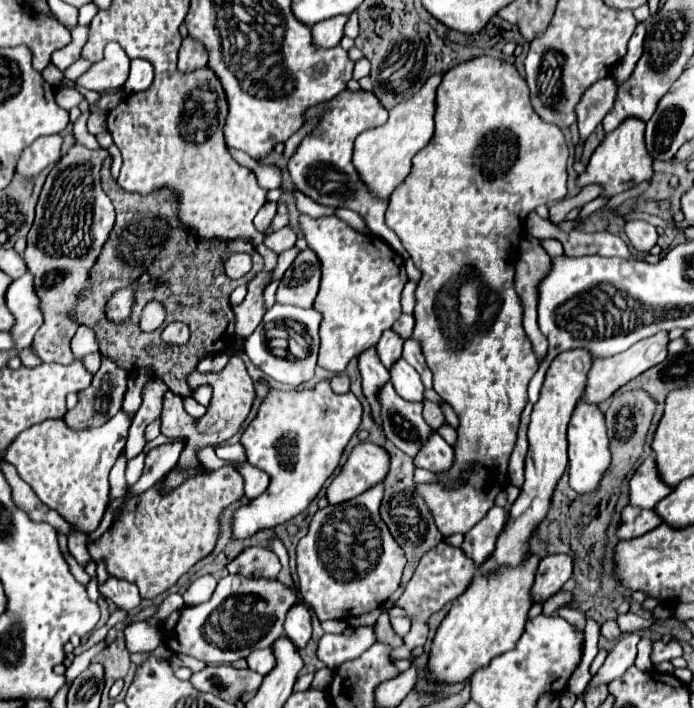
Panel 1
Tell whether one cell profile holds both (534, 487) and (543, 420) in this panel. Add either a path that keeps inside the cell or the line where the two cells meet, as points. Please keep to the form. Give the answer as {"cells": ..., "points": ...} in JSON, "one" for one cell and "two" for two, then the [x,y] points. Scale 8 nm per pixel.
{"cells":"one","points":[[537,479]]}

